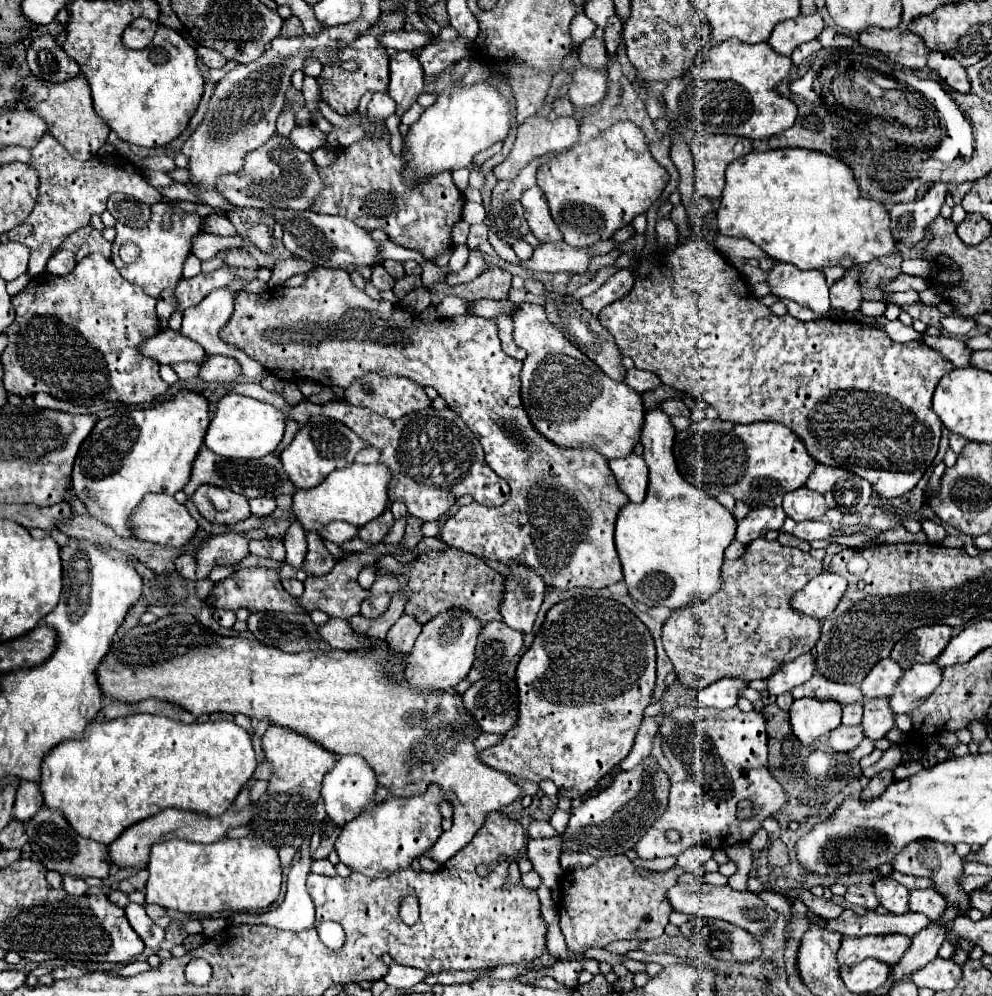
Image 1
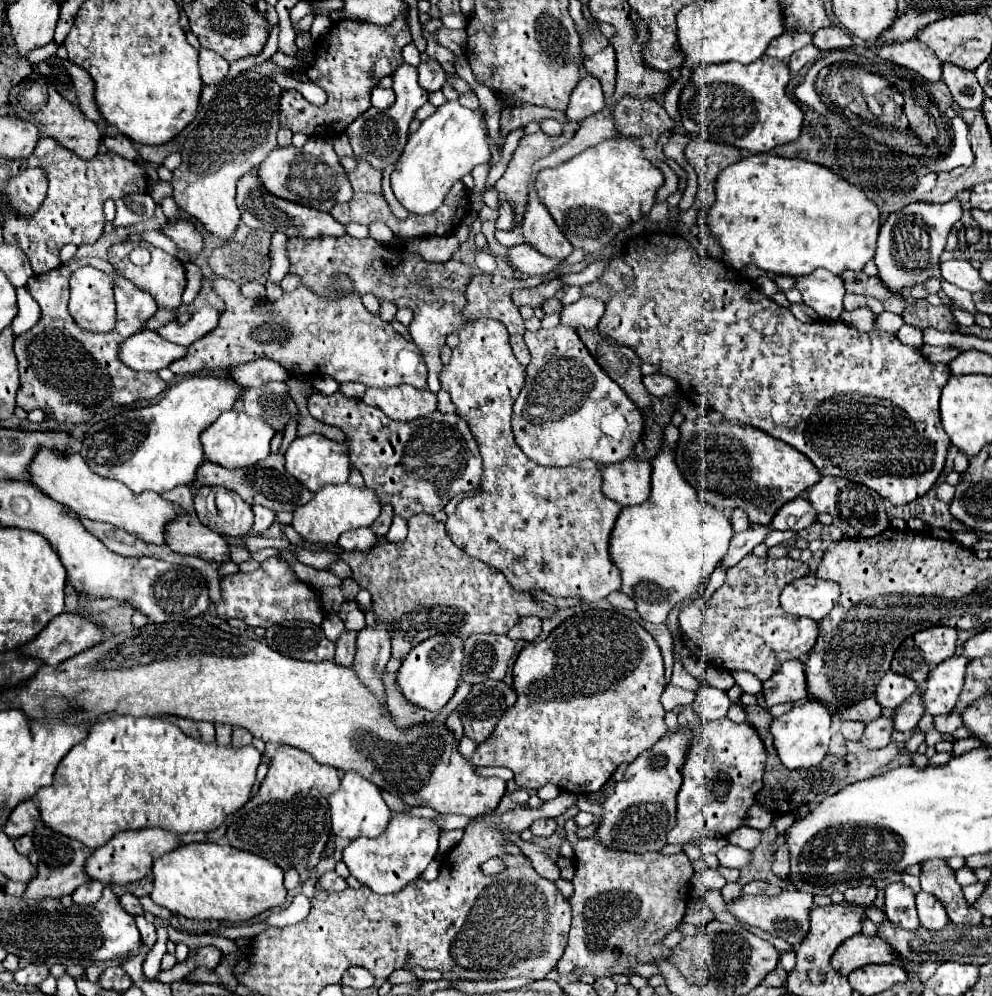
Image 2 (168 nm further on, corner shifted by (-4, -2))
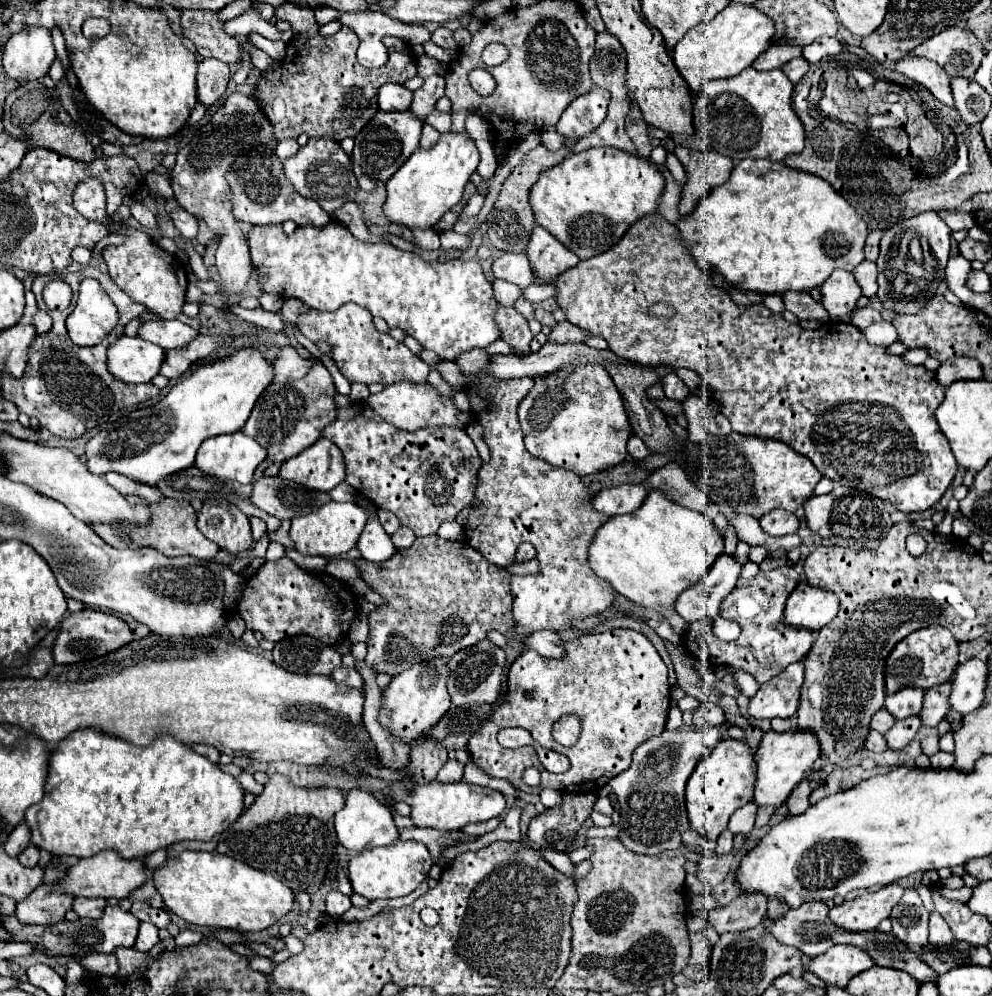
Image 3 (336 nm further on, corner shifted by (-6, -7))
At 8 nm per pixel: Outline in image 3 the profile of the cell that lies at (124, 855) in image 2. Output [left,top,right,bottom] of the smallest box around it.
[56,851,146,899]

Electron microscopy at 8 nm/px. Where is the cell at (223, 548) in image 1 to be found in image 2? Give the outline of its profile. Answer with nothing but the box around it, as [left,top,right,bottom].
[166,508,230,562]

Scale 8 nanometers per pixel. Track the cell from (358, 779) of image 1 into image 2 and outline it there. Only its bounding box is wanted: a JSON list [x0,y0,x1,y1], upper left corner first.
[328,770,392,840]

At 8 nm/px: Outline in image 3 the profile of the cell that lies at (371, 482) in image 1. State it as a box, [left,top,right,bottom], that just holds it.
[290,501,366,557]

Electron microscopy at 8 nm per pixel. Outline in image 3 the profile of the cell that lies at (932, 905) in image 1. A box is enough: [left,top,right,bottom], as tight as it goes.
[930,911,954,947]

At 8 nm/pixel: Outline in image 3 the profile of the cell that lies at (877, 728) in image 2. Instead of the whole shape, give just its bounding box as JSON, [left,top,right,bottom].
[884,715,922,751]

